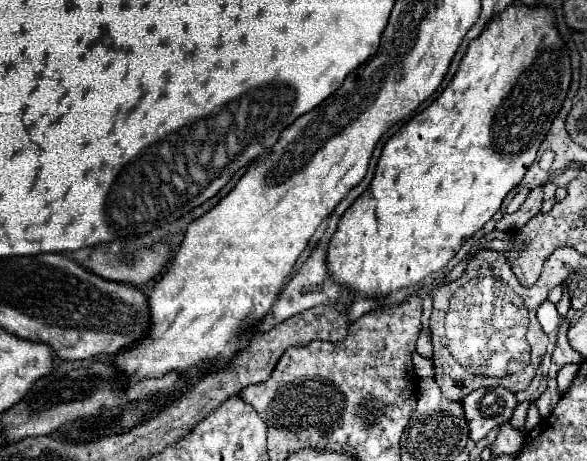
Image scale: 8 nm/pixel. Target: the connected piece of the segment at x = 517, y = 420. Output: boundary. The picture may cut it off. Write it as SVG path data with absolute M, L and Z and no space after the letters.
M520 402L520 404L516 406L514 416L512 416L512 420L510 420L510 424L512 424L516 430L520 430L520 428L522 428L524 418L526 418L526 414L528 414L528 406L530 406L530 402Z

